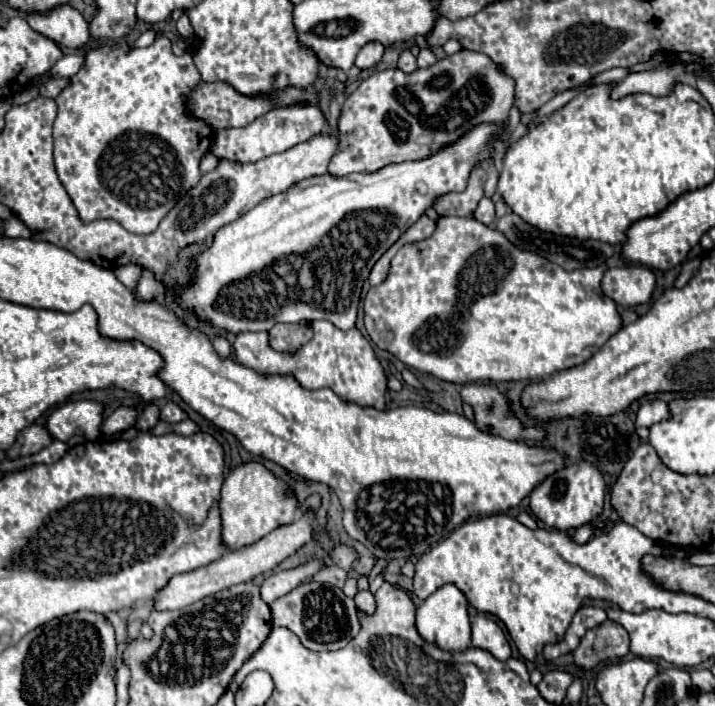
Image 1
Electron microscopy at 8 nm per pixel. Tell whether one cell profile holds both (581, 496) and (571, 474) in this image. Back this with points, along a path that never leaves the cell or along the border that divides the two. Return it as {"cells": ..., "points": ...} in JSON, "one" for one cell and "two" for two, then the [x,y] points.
{"cells":"one","points":[[574,485]]}

